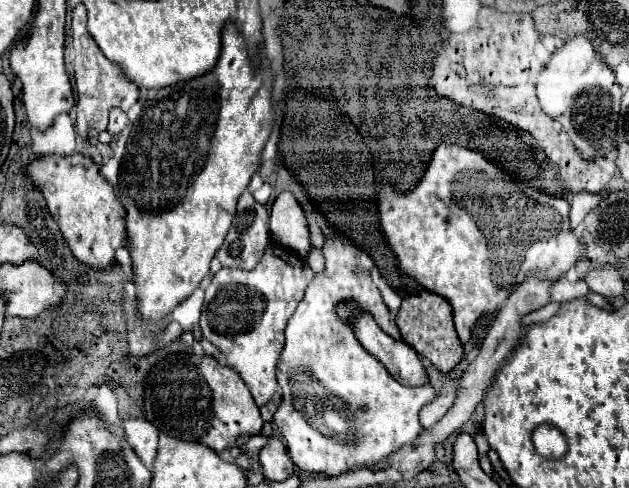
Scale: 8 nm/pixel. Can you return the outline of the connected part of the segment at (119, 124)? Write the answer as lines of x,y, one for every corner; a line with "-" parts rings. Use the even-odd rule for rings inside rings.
111,108
107,130
109,130
111,134
119,134
119,132
125,128
125,124
127,124
127,114
125,114
123,110
119,110
119,108

